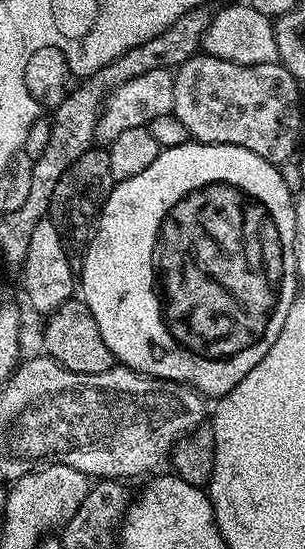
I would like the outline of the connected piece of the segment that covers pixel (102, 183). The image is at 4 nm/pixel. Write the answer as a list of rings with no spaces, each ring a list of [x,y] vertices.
[[[92,148],[86,150],[57,180],[57,188],[53,188],[51,197],[51,208],[49,217],[51,223],[57,228],[57,232],[62,234],[63,241],[72,251],[82,251],[85,246],[85,237],[83,234],[90,235],[93,227],[96,225],[97,216],[102,215],[103,206],[115,189],[115,177],[113,171],[109,169],[109,156],[106,149]]]

